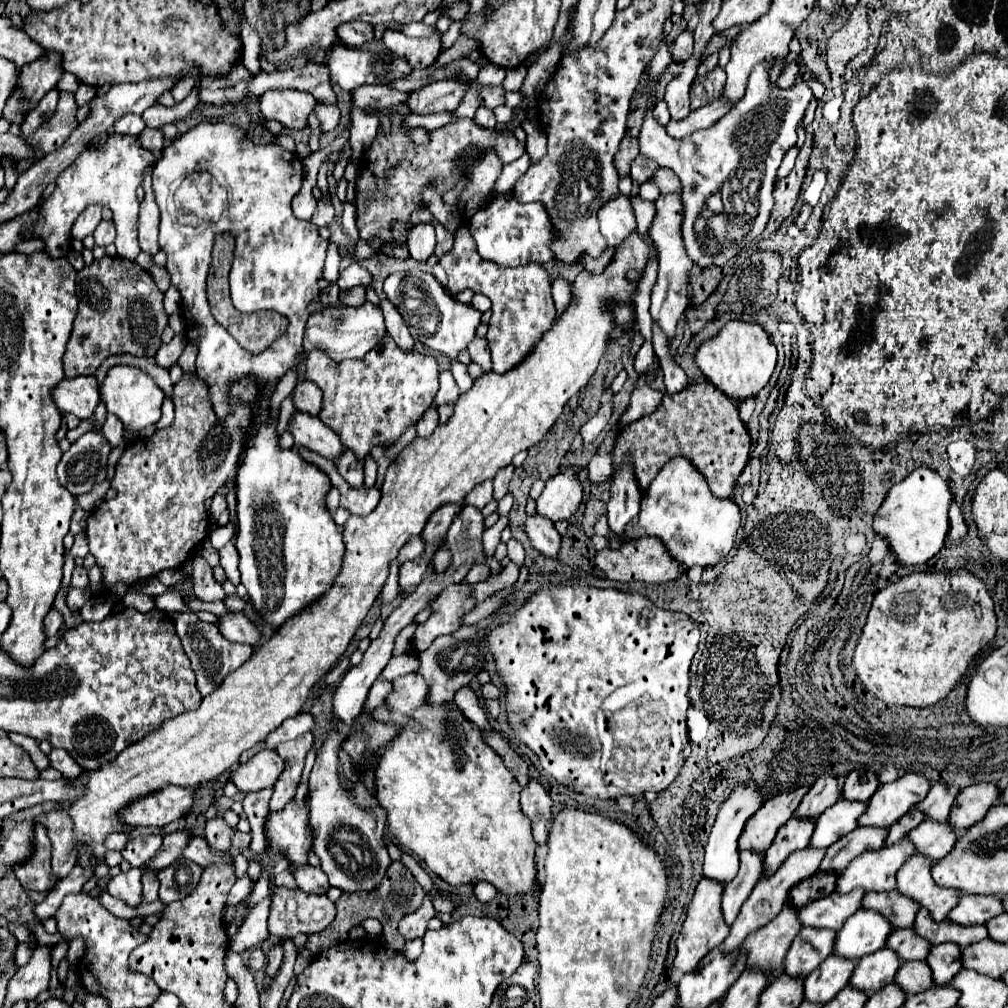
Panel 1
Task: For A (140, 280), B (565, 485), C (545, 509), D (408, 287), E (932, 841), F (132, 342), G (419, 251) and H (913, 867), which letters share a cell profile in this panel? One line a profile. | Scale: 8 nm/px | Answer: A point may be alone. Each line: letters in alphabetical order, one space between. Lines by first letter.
A F
B C
D
E
G
H

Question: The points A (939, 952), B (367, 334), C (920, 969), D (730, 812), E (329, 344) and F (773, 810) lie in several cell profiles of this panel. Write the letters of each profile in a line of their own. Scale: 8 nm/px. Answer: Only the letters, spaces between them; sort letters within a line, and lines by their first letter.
A
B E
C
D
F

